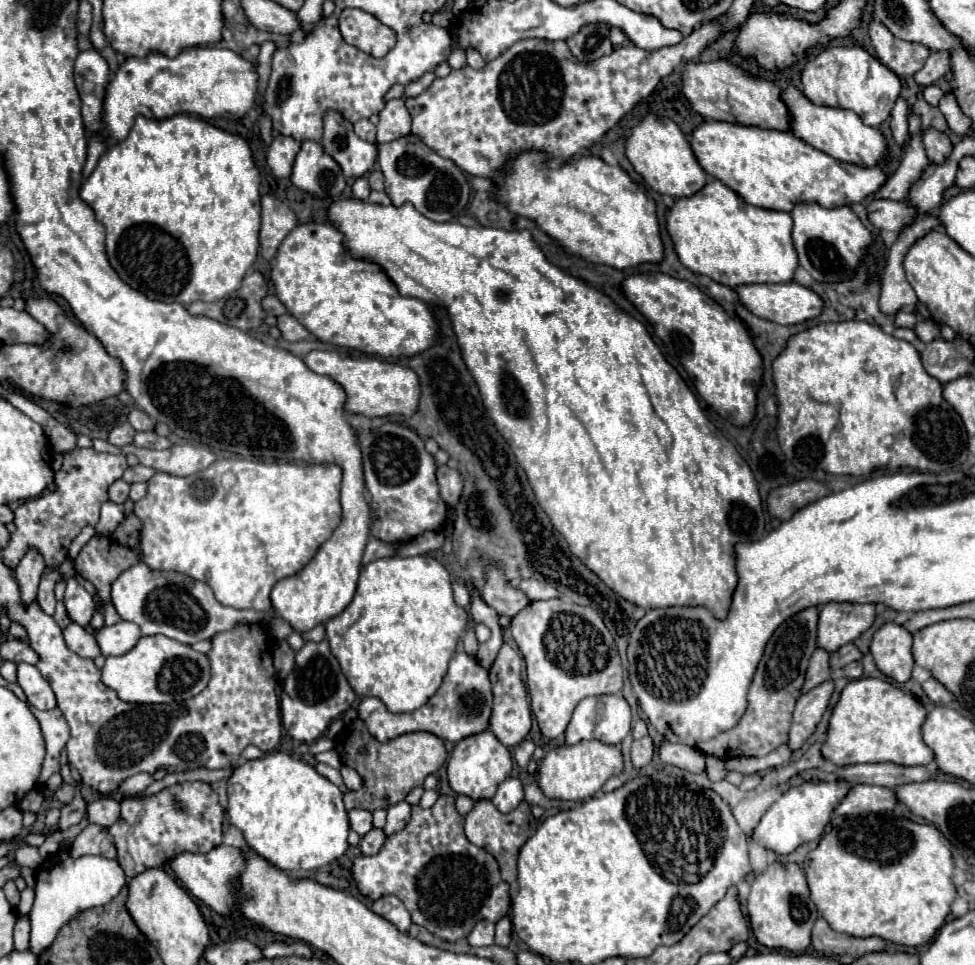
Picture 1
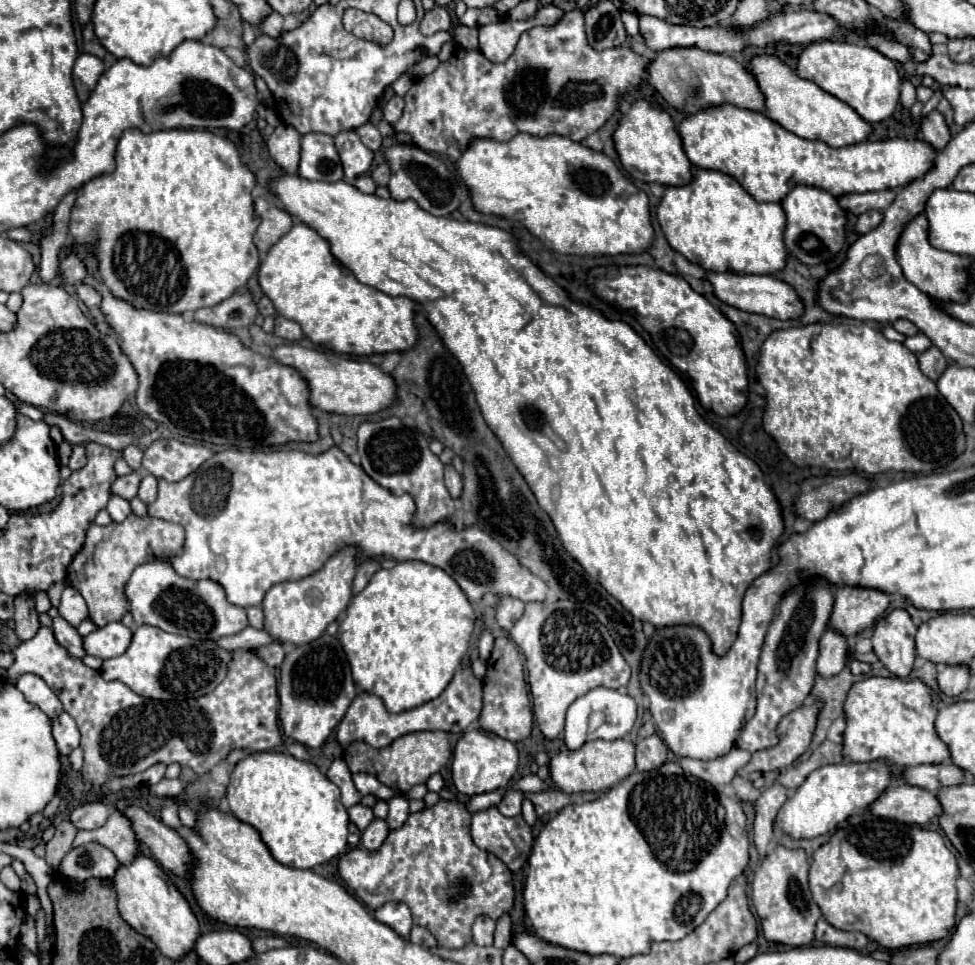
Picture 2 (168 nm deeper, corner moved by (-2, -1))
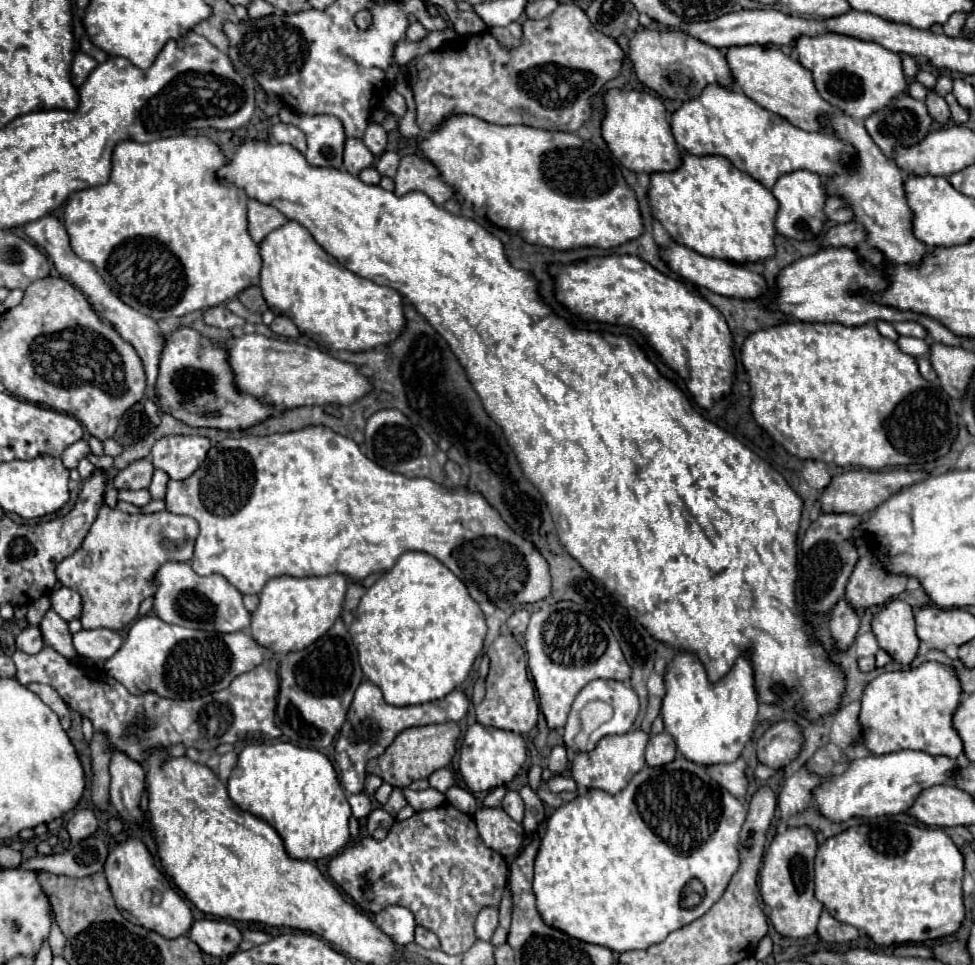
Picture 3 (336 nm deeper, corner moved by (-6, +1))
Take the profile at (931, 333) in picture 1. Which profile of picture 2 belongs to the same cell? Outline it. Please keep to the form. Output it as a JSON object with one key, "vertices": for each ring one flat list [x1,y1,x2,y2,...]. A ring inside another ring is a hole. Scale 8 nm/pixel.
{"vertices":[[916,333,916,335,908,337,908,339,904,341,904,345,906,345,912,353,922,353,922,351,926,351,932,343,930,343,930,339,926,339,926,335]]}

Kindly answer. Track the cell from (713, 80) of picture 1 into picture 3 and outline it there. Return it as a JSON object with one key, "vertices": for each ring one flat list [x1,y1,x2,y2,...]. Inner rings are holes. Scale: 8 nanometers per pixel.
{"vertices":[[638,29,628,41,628,57,638,81,654,89,660,97,674,101,694,99,710,83,720,83,724,87,730,87,732,83,732,75,724,53,678,29,674,31]]}

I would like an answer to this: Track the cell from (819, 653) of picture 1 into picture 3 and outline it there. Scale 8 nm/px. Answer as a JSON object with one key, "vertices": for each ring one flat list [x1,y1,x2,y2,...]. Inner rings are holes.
{"vertices":[[842,597,834,609,832,609,832,619,830,619,830,631,836,639,836,645,840,651,848,649,848,645,854,641,856,631,860,625,860,617,856,609]]}

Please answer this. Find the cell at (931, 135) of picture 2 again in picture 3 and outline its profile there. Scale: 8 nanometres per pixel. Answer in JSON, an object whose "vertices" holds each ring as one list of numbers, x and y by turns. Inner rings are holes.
{"vertices":[[930,91,928,97,926,97,926,105,928,105,928,111,930,111,930,115,932,115,934,121,938,121,938,123,948,123,948,119,950,119,950,109,948,109,944,97,940,97,938,93]]}

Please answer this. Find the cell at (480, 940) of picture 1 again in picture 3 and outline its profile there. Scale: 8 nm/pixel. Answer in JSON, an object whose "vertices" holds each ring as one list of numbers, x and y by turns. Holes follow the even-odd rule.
{"vertices":[[486,907,476,917,476,937,482,941,490,941,494,929,498,927,498,909]]}

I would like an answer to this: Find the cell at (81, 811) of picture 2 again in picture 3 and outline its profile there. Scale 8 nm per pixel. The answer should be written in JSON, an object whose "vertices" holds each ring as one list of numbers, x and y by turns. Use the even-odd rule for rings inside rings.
{"vertices":[[76,809,74,815,70,817,70,821,66,823,66,831,72,841,82,841,82,839,94,835,96,827,98,827,98,823,90,809]]}

